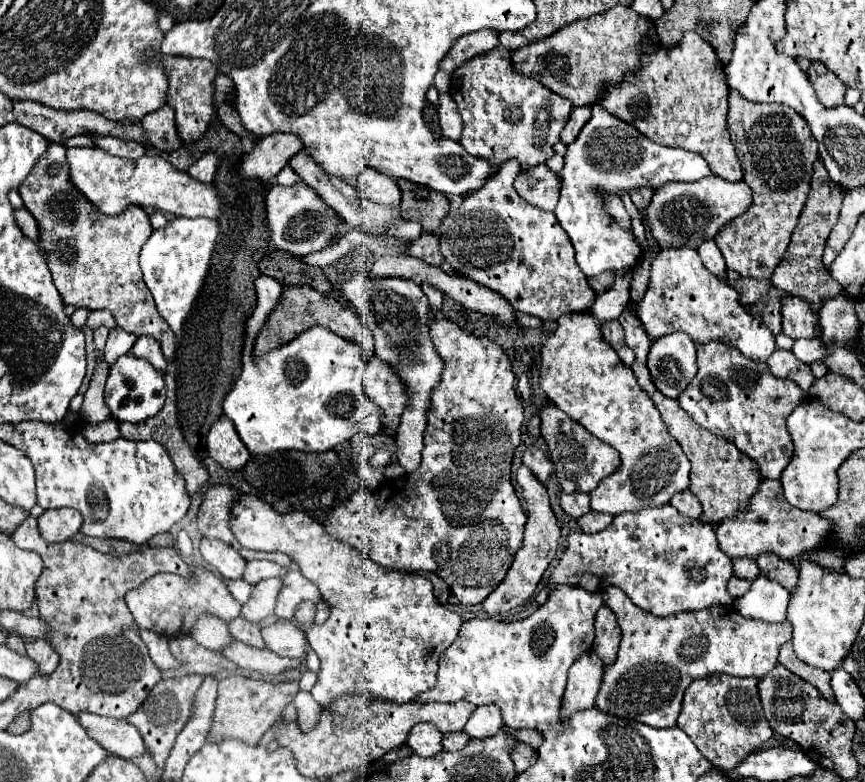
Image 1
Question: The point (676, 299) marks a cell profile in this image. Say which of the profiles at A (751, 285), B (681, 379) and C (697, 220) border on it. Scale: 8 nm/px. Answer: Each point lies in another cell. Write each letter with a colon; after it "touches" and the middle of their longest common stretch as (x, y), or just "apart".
A: touches (735, 291)
B: touches (676, 331)
C: touches (679, 247)

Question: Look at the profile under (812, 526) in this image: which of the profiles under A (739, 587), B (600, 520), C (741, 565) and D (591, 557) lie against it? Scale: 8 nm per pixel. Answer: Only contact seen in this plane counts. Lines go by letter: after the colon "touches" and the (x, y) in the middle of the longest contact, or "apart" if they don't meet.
A: apart
B: apart
C: touches (745, 556)
D: touches (719, 544)

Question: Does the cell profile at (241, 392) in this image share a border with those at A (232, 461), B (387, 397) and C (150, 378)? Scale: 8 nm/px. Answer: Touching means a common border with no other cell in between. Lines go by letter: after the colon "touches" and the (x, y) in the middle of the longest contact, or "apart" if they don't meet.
A: touches (238, 433)
B: touches (369, 397)
C: apart

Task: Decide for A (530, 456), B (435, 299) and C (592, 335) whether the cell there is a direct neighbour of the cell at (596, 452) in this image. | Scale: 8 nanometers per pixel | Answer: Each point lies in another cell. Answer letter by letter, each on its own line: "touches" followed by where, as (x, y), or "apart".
A: touches (552, 465)
B: apart
C: touches (591, 435)

